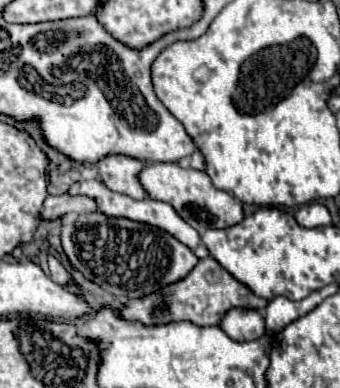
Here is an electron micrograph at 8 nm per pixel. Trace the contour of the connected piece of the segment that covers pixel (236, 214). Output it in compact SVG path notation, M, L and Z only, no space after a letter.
M153 164L141 172L139 180L141 180L145 192L153 200L171 204L177 210L177 214L185 222L189 222L189 226L193 226L199 234L201 234L201 230L209 230L209 228L235 226L245 218L241 202L223 190L215 190L209 176L201 170L181 168L177 164Z

